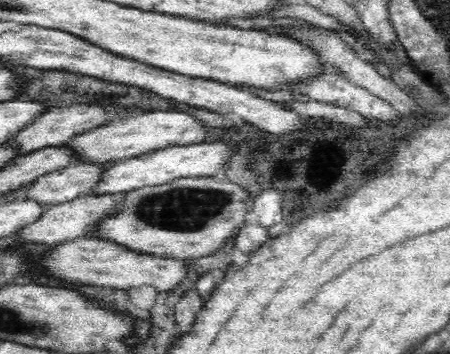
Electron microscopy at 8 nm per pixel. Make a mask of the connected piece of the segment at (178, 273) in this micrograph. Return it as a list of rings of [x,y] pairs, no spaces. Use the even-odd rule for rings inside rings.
[[[82,237],[64,241],[48,254],[44,254],[40,262],[40,270],[48,278],[80,282],[88,286],[112,286],[112,288],[138,288],[150,285],[157,292],[169,291],[179,286],[187,273],[187,260],[174,260],[141,254],[129,248],[119,246],[112,240]]]

